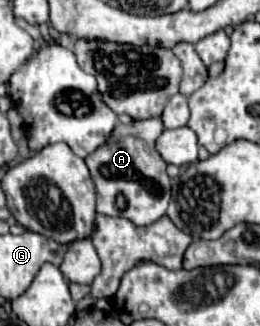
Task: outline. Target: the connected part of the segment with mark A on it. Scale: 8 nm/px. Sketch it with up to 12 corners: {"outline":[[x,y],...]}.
{"outline":[[162,117],[118,123],[84,159],[98,213],[150,225],[170,177]]}

